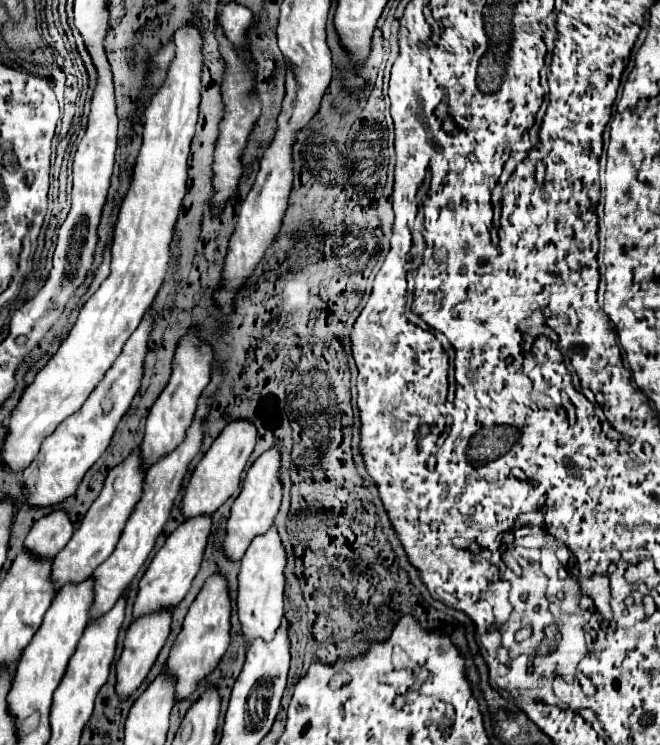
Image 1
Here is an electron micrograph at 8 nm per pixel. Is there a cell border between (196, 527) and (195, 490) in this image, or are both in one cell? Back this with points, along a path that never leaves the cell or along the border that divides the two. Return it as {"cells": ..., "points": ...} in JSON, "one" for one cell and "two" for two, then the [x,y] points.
{"cells":"two","points":[[185,519],[190,520],[191,518],[196,518],[199,516],[212,517]]}

